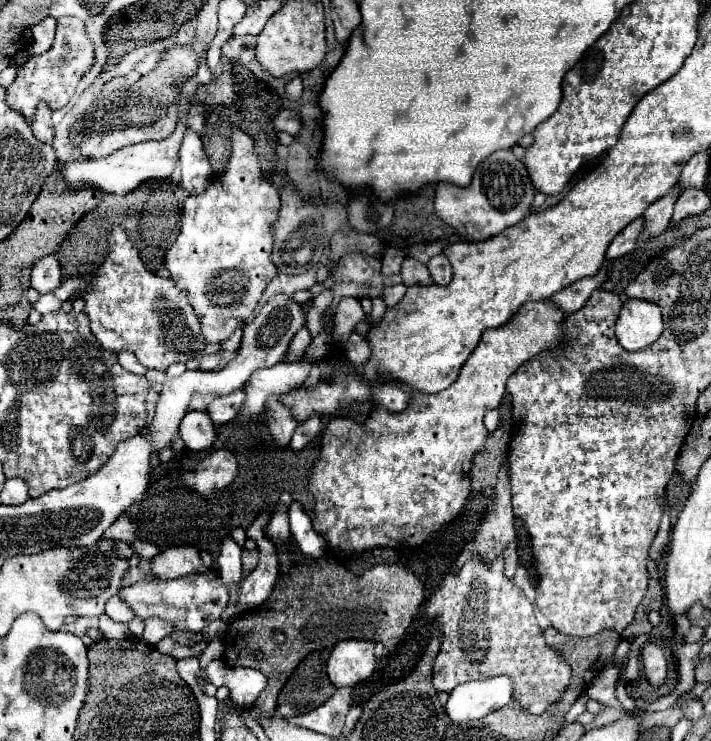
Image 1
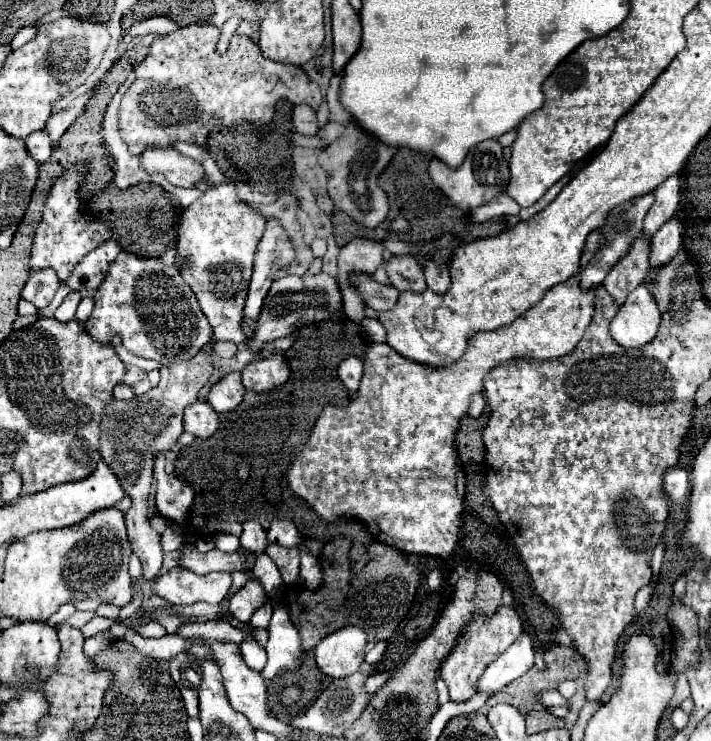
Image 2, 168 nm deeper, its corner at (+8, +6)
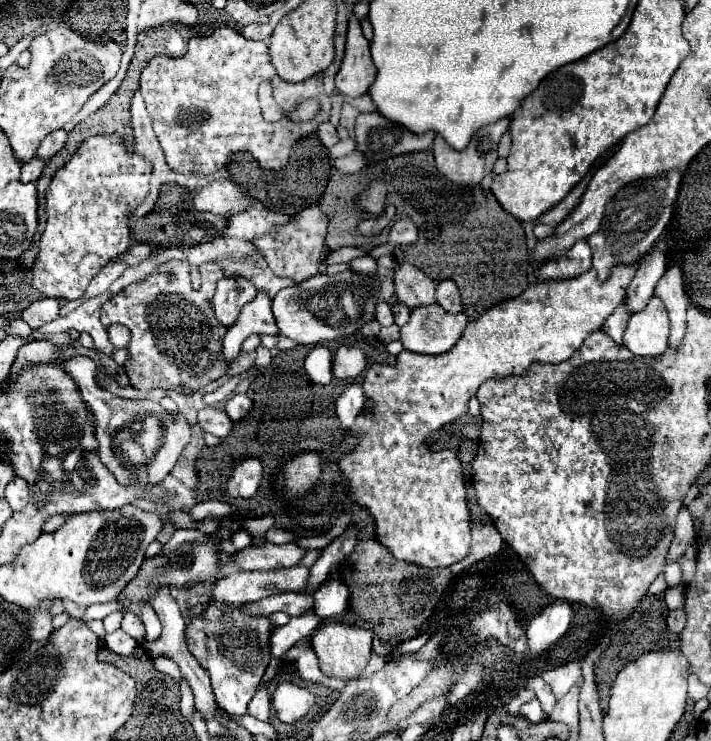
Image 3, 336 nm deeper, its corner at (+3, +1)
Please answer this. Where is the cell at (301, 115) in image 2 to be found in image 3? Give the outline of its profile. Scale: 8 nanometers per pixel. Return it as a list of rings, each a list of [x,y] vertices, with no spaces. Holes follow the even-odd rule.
[[[321,123],[317,135],[319,135],[319,139],[321,139],[321,143],[323,143],[325,147],[333,147],[333,145],[339,141],[337,129],[335,129],[335,125],[331,125],[331,123]]]

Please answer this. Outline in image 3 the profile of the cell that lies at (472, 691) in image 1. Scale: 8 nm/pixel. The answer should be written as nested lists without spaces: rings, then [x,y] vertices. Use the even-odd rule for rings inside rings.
[[[555,599],[531,619],[527,629],[529,653],[525,655],[525,659],[539,655],[539,651],[547,649],[551,643],[555,643],[565,635],[573,617],[573,609],[575,609],[575,603],[565,599]]]

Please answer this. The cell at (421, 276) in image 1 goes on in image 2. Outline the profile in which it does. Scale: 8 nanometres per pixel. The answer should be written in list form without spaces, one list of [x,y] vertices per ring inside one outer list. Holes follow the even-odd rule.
[[[394,256],[386,264],[386,272],[388,272],[390,284],[400,292],[404,292],[404,290],[414,290],[414,292],[426,290],[422,266],[414,256]]]

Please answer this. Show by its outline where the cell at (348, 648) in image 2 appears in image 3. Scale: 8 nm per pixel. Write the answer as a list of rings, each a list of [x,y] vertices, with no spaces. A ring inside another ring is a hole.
[[[335,619],[321,621],[317,629],[311,635],[311,647],[319,659],[319,667],[325,675],[337,677],[337,679],[355,679],[361,675],[361,671],[367,667],[371,657],[371,639],[373,633],[369,629],[353,627]]]

